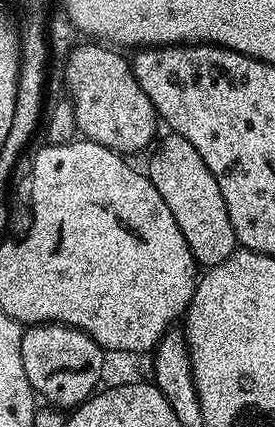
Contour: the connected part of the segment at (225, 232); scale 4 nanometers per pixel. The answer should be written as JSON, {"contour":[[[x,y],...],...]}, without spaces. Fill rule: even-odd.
{"contour":[[[179,134],[167,135],[157,143],[159,146],[148,162],[146,175],[175,217],[195,262],[204,268],[223,263],[238,245],[220,186],[192,144]]]}

